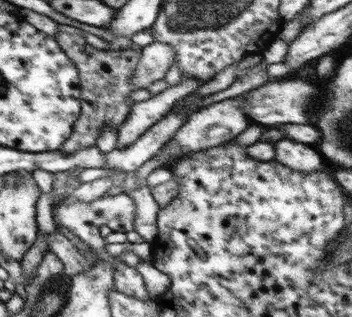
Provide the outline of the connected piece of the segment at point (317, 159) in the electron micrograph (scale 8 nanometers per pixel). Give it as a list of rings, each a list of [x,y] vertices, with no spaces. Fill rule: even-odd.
[[[282,138],[274,143],[274,160],[290,169],[314,173],[323,169],[326,160],[322,159],[316,148],[309,145],[302,145],[298,141]]]

